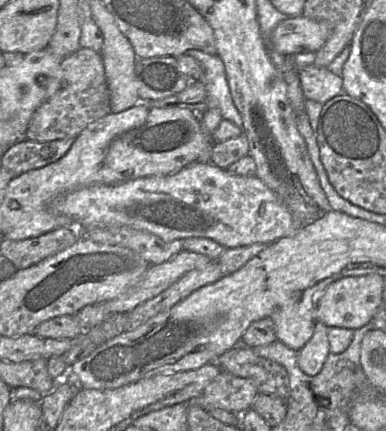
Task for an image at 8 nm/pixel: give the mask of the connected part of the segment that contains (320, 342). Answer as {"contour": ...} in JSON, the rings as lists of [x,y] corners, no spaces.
{"contour":[[[317,321],[312,337],[298,350],[298,365],[305,374],[315,376],[321,371],[329,354],[328,326]]]}

